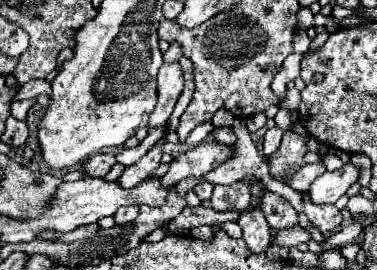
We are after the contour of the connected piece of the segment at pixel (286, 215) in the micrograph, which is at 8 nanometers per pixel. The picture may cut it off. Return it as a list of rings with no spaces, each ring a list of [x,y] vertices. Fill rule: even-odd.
[[[274,192],[264,194],[262,210],[264,210],[264,216],[266,216],[270,228],[274,228],[274,230],[290,228],[298,222],[298,216],[296,216],[296,210],[292,208],[292,204]]]

